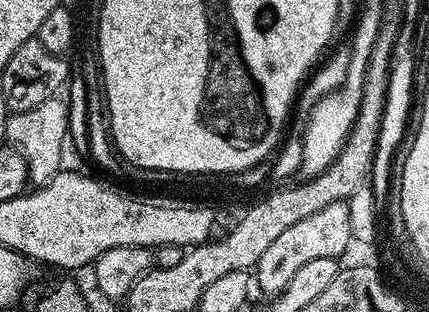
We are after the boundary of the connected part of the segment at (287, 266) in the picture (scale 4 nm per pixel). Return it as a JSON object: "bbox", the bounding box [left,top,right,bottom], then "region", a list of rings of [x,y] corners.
{"bbox":[253,202,350,296],"region":[[[334,202],[321,208],[321,212],[313,212],[313,216],[305,216],[305,220],[281,232],[281,236],[277,236],[273,245],[262,254],[253,271],[258,293],[260,290],[263,294],[274,296],[285,292],[293,276],[297,276],[297,271],[304,264],[309,264],[309,260],[340,259],[350,238],[350,208],[347,202]]]}

